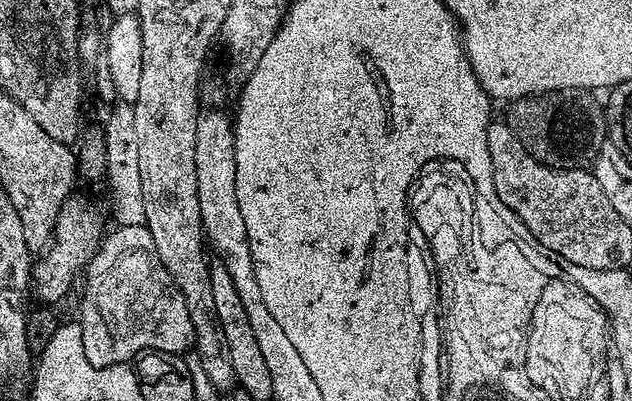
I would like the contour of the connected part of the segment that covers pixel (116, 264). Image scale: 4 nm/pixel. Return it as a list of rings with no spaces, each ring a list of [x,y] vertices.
[[[139,224],[116,226],[114,230],[115,232],[113,232],[112,235],[110,232],[110,234],[100,242],[99,251],[91,259],[89,264],[91,280],[87,283],[87,296],[83,299],[83,319],[81,318],[85,357],[89,357],[89,361],[94,367],[118,367],[120,365],[130,364],[132,360],[142,355],[145,351],[168,351],[171,355],[183,355],[184,352],[186,352],[186,347],[188,350],[195,342],[195,330],[193,329],[193,321],[189,317],[189,305],[185,303],[185,297],[181,297],[181,289],[177,289],[175,279],[169,273],[169,269],[165,269],[165,265],[157,253],[157,245],[149,233],[149,229],[146,225]]]

